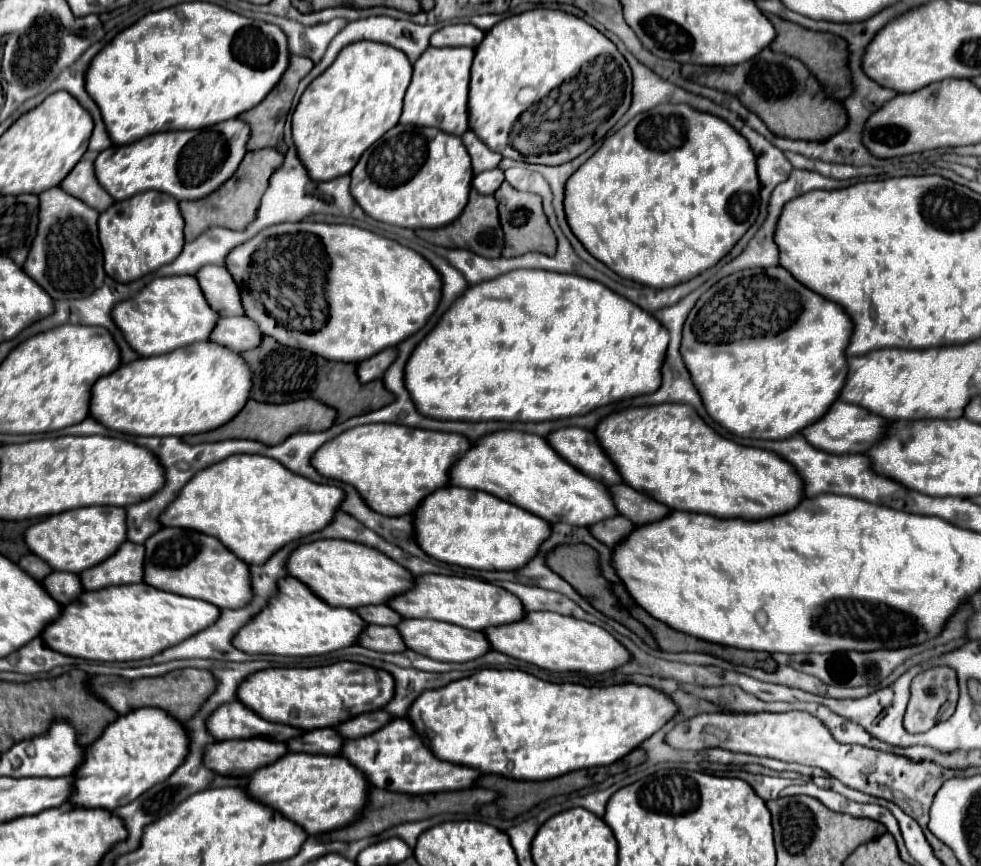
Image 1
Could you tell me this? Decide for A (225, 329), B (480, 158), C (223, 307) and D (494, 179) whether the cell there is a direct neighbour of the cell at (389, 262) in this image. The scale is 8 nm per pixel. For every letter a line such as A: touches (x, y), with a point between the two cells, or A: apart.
A: touches (257, 324)
B: apart
C: touches (237, 285)
D: apart

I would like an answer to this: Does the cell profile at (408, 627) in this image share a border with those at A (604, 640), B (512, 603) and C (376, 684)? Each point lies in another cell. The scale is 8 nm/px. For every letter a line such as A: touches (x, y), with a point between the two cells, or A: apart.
A: touches (488, 639)
B: touches (445, 621)
C: apart

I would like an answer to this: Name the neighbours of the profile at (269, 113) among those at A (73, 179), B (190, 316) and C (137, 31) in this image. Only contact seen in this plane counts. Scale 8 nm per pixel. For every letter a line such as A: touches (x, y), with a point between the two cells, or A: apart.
A: apart
B: apart
C: touches (270, 91)

